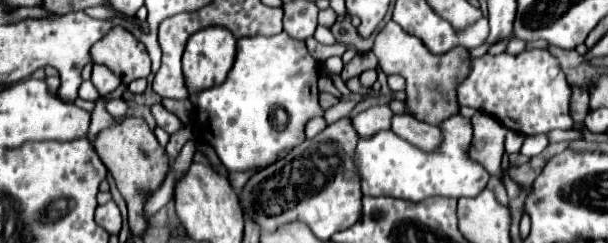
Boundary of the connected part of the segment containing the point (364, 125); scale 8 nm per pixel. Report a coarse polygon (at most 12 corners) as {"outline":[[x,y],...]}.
{"outline":[[371,106],[353,118],[361,138],[391,128],[389,106]]}

